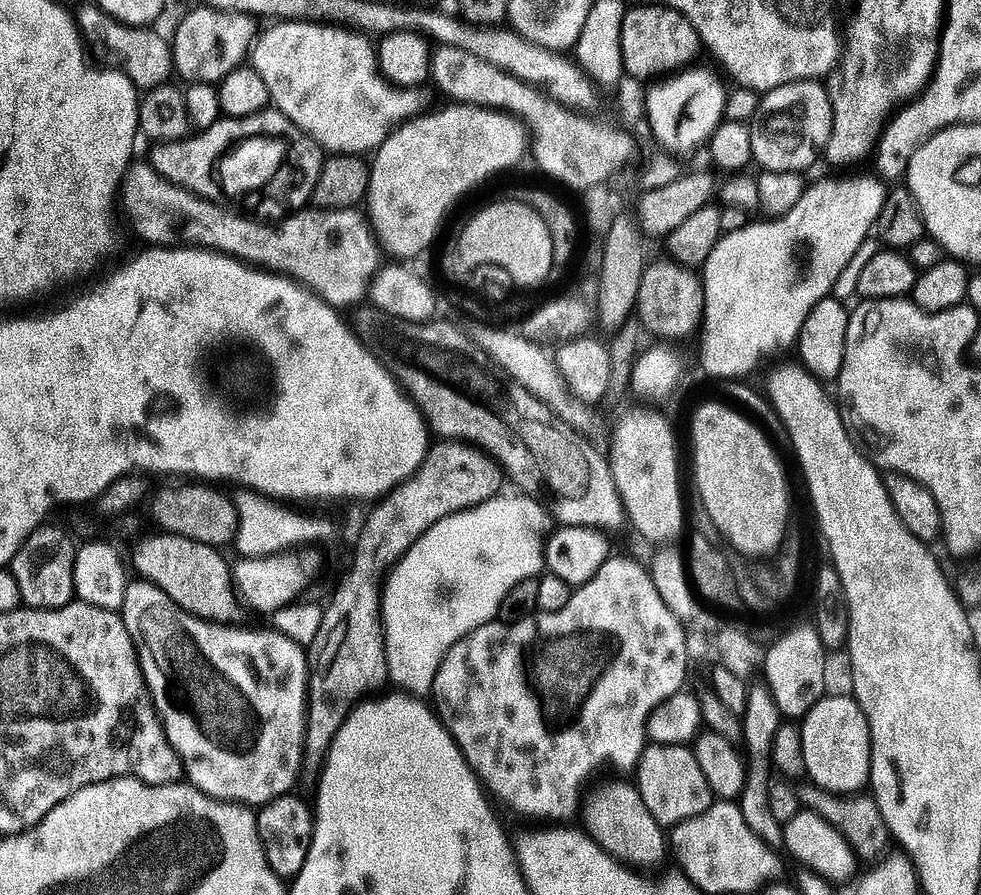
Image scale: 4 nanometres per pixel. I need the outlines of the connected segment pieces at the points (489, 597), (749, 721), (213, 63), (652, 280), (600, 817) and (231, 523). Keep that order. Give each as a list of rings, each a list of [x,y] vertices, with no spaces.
[[[501,494],[468,511],[444,518],[426,532],[395,565],[385,579],[381,593],[384,624],[384,645],[387,648],[389,681],[401,691],[417,699],[429,697],[434,678],[446,654],[460,640],[486,624],[493,623],[500,613],[507,594],[520,582],[537,579],[547,567],[546,544],[540,534],[550,525],[550,516],[540,501],[536,508],[524,508],[534,500],[526,494]]]
[[[753,685],[748,691],[747,708],[743,714],[744,725],[744,750],[746,753],[746,784],[741,797],[738,799],[738,805],[746,820],[750,830],[760,837],[764,843],[777,850],[783,849],[784,845],[784,826],[780,824],[777,818],[771,813],[769,790],[772,785],[774,774],[774,765],[772,762],[772,752],[774,737],[778,734],[780,726],[784,722],[777,703],[774,702],[773,694],[767,688],[767,685]]]
[[[198,6],[176,28],[176,37],[171,37],[172,66],[177,77],[185,80],[185,85],[210,84],[218,86],[231,72],[245,67],[252,46],[258,35],[257,21],[244,13],[223,12],[220,9]]]
[[[671,258],[660,260],[657,264],[649,263],[644,269],[642,286],[638,290],[638,302],[636,312],[644,322],[645,329],[657,332],[660,336],[665,336],[665,341],[684,340],[687,336],[695,337],[701,331],[704,323],[704,281],[691,268],[685,268],[677,264]]]
[[[616,780],[604,785],[587,799],[582,808],[582,821],[586,831],[606,854],[610,854],[620,864],[627,864],[633,870],[652,870],[670,856],[670,840],[666,829],[646,810],[642,794],[635,783],[623,784]]]
[[[195,483],[180,488],[157,489],[149,499],[150,514],[163,532],[190,538],[213,548],[226,548],[235,541],[239,529],[239,514],[233,499],[210,484]]]

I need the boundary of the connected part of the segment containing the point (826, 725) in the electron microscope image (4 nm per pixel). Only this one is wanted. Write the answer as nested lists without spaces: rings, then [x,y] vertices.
[[[851,695],[832,696],[820,700],[803,717],[807,779],[818,788],[838,796],[860,794],[869,787],[872,778],[872,735],[864,711]]]

